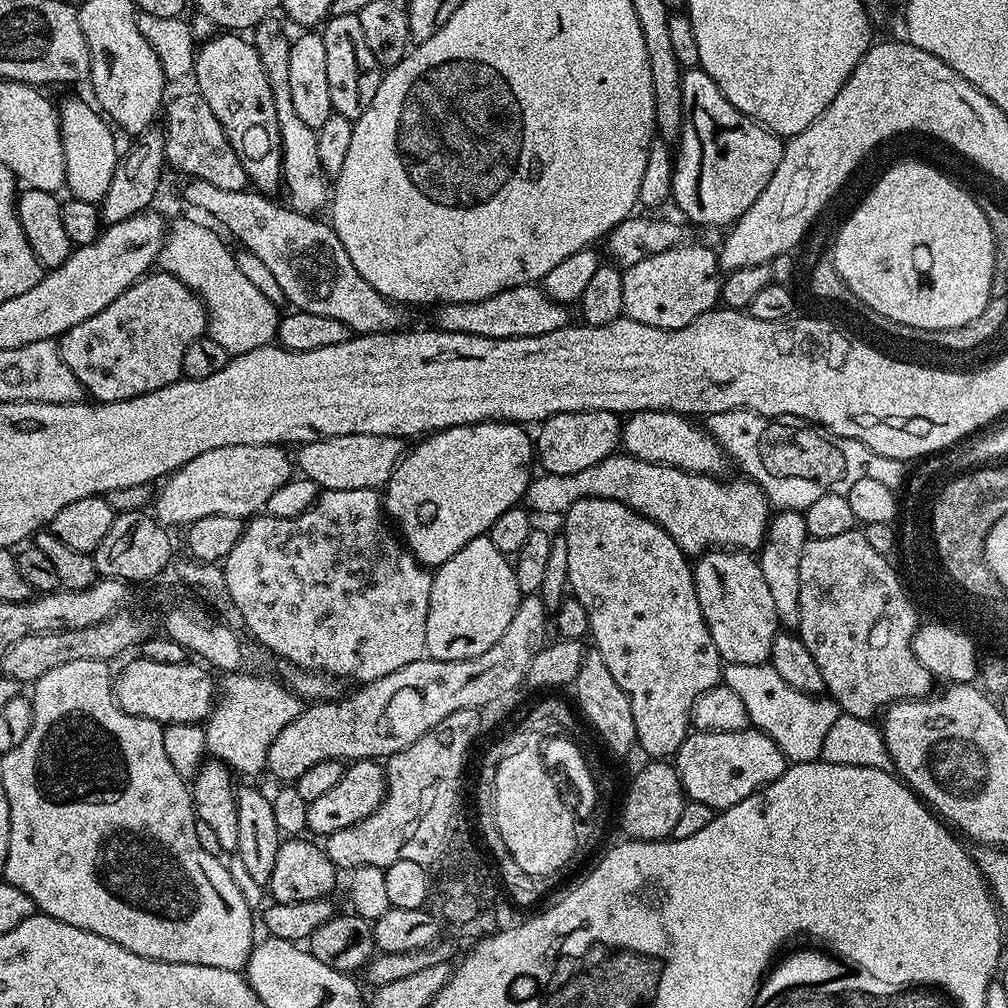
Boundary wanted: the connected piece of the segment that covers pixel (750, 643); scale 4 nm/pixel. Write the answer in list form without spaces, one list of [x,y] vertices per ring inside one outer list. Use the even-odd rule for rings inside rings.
[[[709,550],[699,557],[694,564],[694,575],[696,577],[696,593],[698,594],[698,606],[702,606],[702,618],[706,618],[706,626],[710,630],[710,638],[714,638],[714,646],[718,646],[718,654],[724,664],[767,664],[772,655],[774,638],[781,631],[782,625],[778,614],[774,610],[774,597],[766,586],[766,578],[762,578],[760,561],[748,550]]]

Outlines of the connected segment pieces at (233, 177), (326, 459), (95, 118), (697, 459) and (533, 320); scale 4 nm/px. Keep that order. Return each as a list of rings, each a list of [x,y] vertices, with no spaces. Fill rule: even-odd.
[[[195,91],[184,92],[169,102],[162,128],[167,135],[167,163],[185,172],[185,177],[196,177],[228,191],[242,191],[249,187],[246,170],[242,170],[238,154],[234,154],[218,118],[214,118],[214,110],[210,110],[210,106],[206,106],[204,99]]]
[[[342,434],[299,445],[297,452],[300,453],[295,453],[294,464],[299,475],[305,480],[313,480],[320,490],[380,490],[387,485],[405,451],[405,441],[399,436]]]
[[[68,100],[64,105],[62,103],[59,105],[58,111],[60,137],[64,143],[66,162],[64,182],[67,191],[72,191],[69,193],[77,200],[96,204],[110,188],[110,180],[114,176],[118,161],[118,151],[116,152],[116,140],[112,137],[113,129],[109,121],[91,103],[89,104],[84,100]]]
[[[634,412],[622,424],[622,448],[627,455],[637,456],[655,464],[669,464],[687,472],[716,476],[726,465],[720,444],[703,427],[696,428],[695,419],[678,412]]]
[[[536,284],[514,286],[510,290],[490,294],[490,298],[482,298],[482,302],[441,304],[435,309],[435,312],[435,327],[441,332],[461,332],[495,340],[530,338],[538,334],[550,334],[559,328],[569,327],[570,324],[569,309],[557,300],[549,298],[544,293],[543,287]]]

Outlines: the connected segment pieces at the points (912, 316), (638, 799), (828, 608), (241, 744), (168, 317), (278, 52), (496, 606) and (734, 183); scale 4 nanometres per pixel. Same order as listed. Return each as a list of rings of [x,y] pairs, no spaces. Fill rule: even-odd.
[[[916,162],[896,168],[873,191],[864,207],[849,216],[850,222],[839,225],[840,233],[836,236],[830,261],[865,309],[878,311],[925,334],[960,327],[982,314],[989,300],[986,269],[992,268],[992,253],[986,246],[986,226],[970,202],[946,186],[943,171]]]
[[[656,758],[637,774],[624,796],[624,809],[620,812],[620,824],[624,827],[624,836],[634,840],[667,840],[672,835],[674,826],[678,823],[686,803],[684,787],[675,767],[667,759]]]
[[[853,530],[835,538],[809,538],[806,546],[802,546],[802,566],[798,566],[798,635],[806,642],[806,650],[810,650],[814,662],[818,662],[827,695],[835,700],[841,713],[869,721],[875,712],[883,713],[889,704],[919,700],[933,691],[934,677],[912,649],[912,640],[918,631],[916,608],[899,574],[892,569],[892,562],[872,549],[863,531]]]
[[[248,671],[229,672],[221,684],[219,681],[218,695],[204,724],[204,733],[208,752],[215,759],[227,764],[233,773],[256,776],[267,769],[271,743],[298,718],[302,701],[279,679],[271,675],[255,676]]]
[[[152,270],[131,284],[106,310],[78,322],[70,331],[59,337],[62,362],[70,366],[74,378],[84,387],[85,393],[96,402],[118,402],[126,398],[138,398],[162,386],[170,386],[182,376],[182,357],[199,336],[205,335],[208,327],[207,310],[196,293],[183,285],[168,272]]]
[[[269,18],[256,25],[250,39],[262,62],[262,70],[266,70],[266,82],[270,82],[270,94],[274,94],[274,110],[278,110],[284,171],[282,188],[285,193],[288,191],[287,207],[306,216],[320,214],[323,208],[325,211],[330,200],[330,180],[325,176],[322,162],[318,158],[316,129],[302,122],[302,118],[294,110],[293,100],[290,99],[290,36],[280,32],[280,24],[276,18]]]
[[[487,535],[466,542],[466,546],[462,546],[462,550],[454,554],[454,558],[435,569],[432,577],[430,606],[426,618],[427,655],[436,660],[464,660],[489,650],[505,633],[506,626],[510,626],[510,618],[514,618],[514,610],[518,610],[521,595],[513,561],[503,556],[498,546],[488,540]]]
[[[703,68],[687,69],[680,77],[680,85],[684,121],[680,149],[674,152],[671,199],[680,207],[679,215],[689,216],[696,224],[731,226],[766,190],[766,182],[782,162],[785,141],[738,111]]]

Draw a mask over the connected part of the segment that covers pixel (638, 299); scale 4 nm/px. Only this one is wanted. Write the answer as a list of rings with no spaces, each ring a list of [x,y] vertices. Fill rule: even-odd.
[[[685,242],[670,250],[662,250],[662,254],[654,254],[650,258],[642,258],[634,266],[623,269],[622,306],[624,316],[634,322],[642,322],[646,326],[659,328],[684,328],[694,322],[703,312],[711,312],[720,300],[722,269],[715,251],[703,248],[700,244]]]

